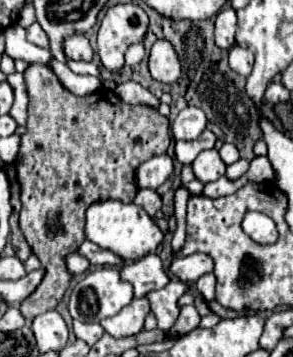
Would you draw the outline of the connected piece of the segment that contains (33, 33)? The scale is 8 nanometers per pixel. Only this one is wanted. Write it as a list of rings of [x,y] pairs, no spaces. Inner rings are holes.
[[[33,23],[33,25],[27,27],[27,39],[31,43],[39,45],[39,47],[47,47],[49,45],[49,41],[45,39],[45,31],[41,31],[41,27],[37,27],[37,23]]]

